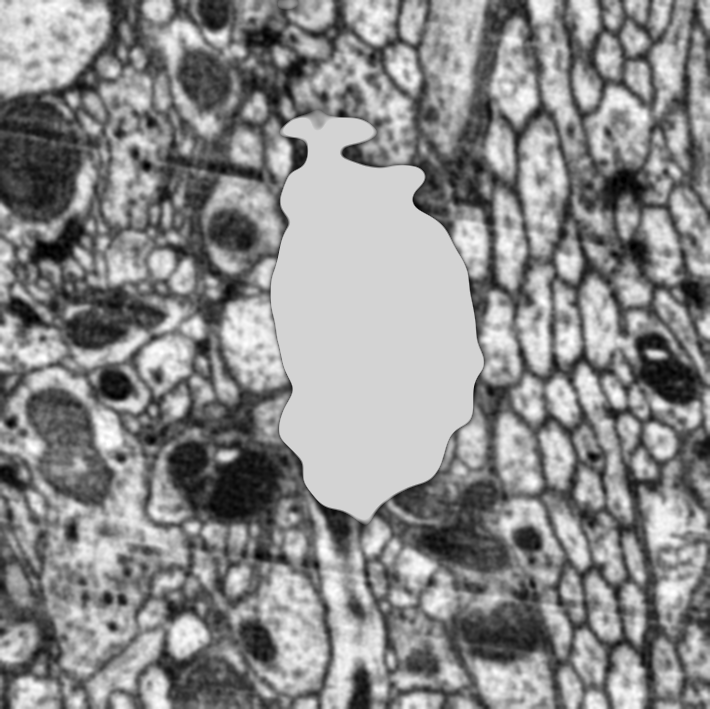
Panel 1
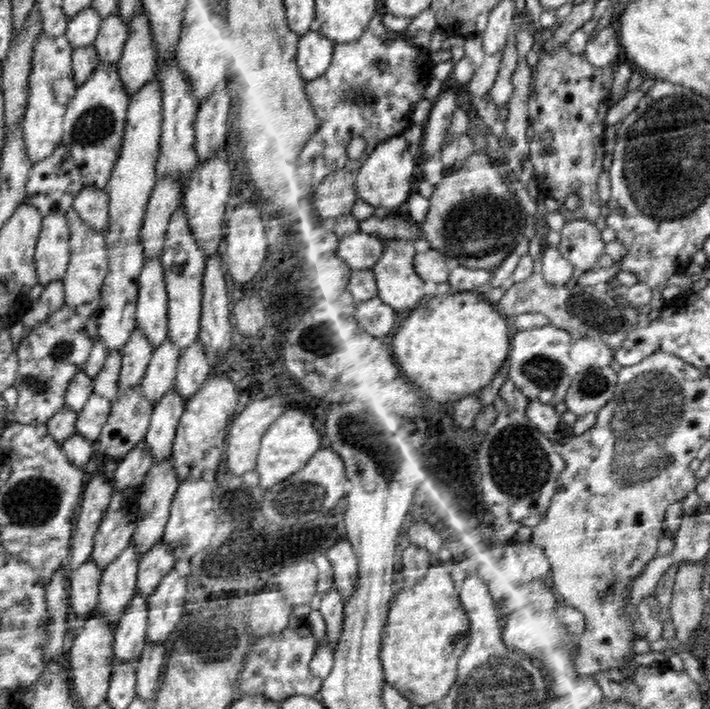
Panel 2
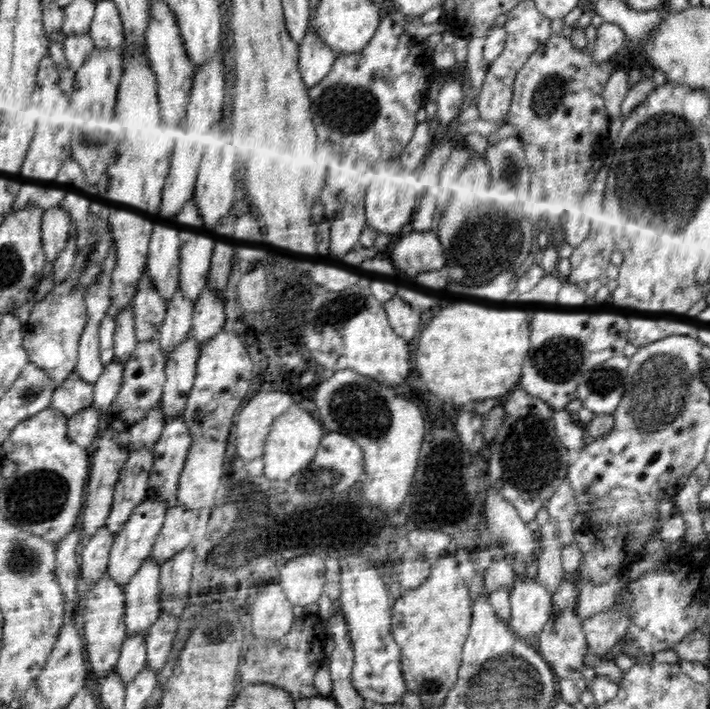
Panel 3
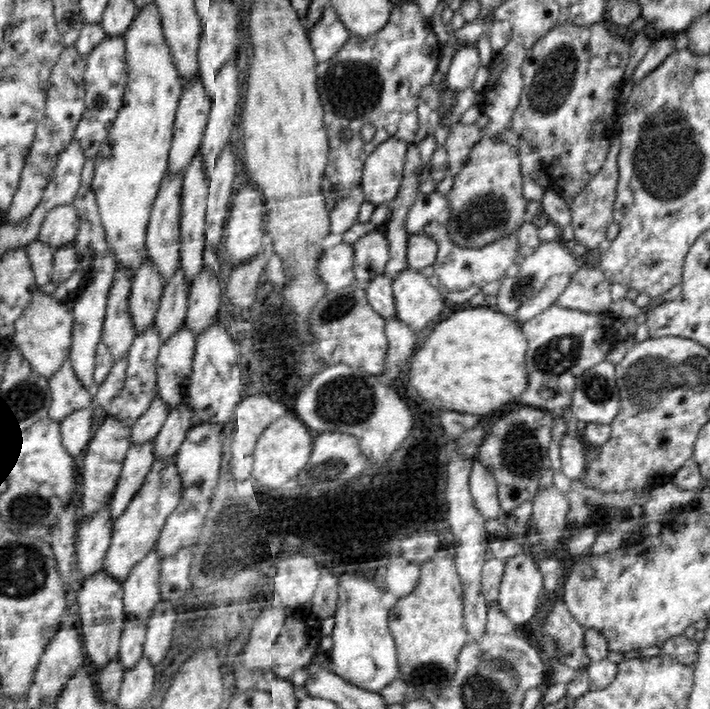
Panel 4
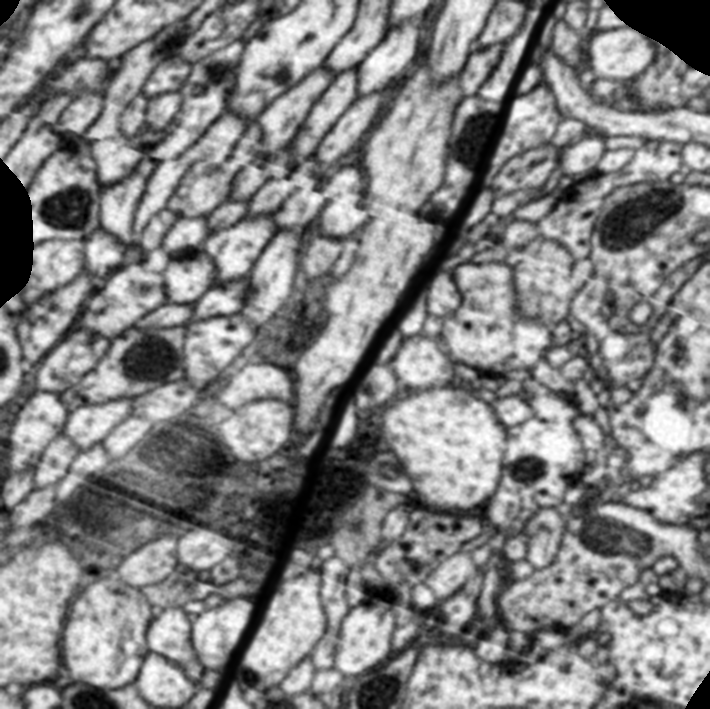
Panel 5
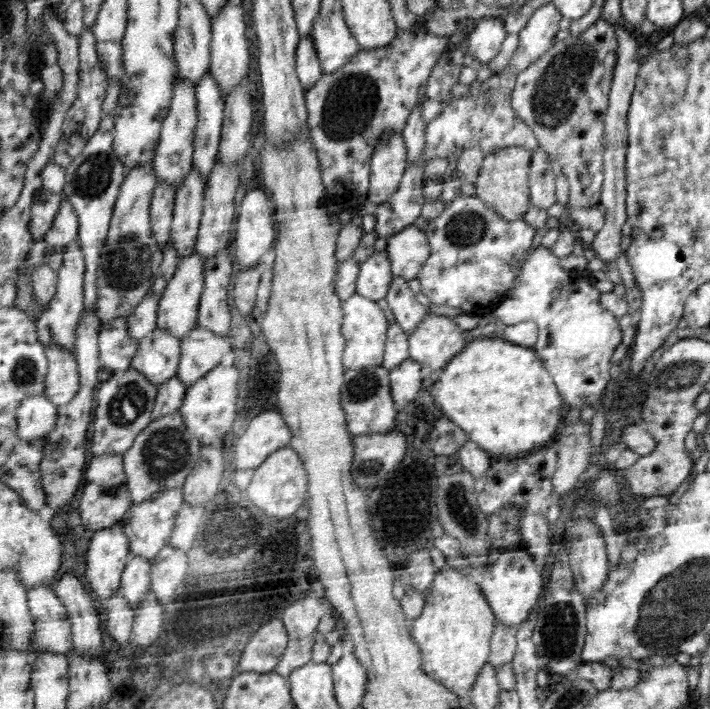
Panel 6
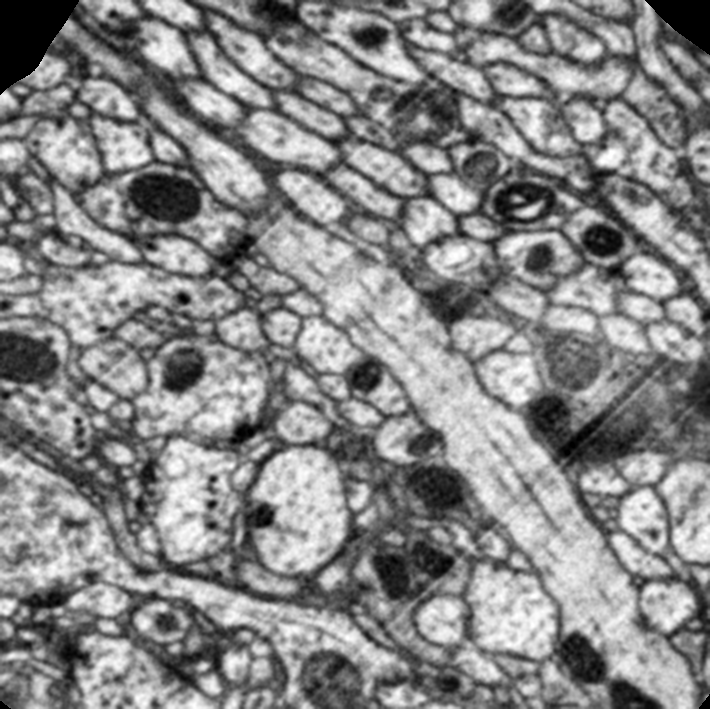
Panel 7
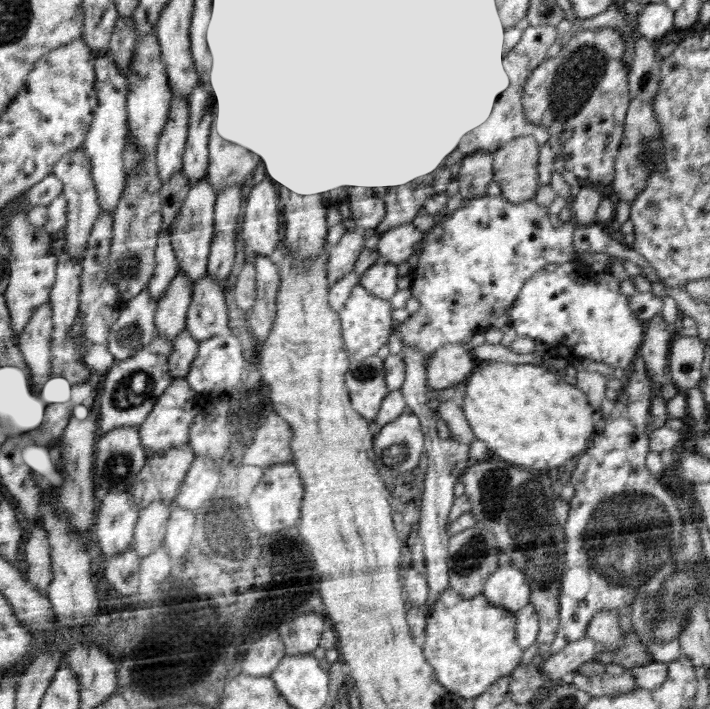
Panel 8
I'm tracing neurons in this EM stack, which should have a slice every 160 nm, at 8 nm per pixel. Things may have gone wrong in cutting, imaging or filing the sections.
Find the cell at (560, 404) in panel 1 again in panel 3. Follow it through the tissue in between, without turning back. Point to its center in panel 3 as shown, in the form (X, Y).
(178, 325)

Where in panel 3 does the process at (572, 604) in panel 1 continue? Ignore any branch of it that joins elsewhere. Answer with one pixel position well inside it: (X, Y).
(180, 525)

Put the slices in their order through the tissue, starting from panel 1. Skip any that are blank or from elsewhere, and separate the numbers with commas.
1, 2, 3, 4, 5, 6, 7, 8

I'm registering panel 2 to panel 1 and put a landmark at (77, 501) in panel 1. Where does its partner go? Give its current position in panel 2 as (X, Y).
(630, 496)

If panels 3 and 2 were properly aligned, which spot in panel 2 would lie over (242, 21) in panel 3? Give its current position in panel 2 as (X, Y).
(249, 8)

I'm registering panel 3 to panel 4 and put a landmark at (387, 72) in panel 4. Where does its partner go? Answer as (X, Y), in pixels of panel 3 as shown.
(380, 90)

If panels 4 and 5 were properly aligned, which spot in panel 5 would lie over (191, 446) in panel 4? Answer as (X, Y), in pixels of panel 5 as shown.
(195, 347)

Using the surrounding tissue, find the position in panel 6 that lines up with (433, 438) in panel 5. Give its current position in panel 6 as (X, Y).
(469, 387)

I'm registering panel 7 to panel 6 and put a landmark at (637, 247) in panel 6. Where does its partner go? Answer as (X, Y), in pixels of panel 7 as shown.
(96, 512)

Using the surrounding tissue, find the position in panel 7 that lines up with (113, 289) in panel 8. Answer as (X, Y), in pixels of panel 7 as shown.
(450, 123)

